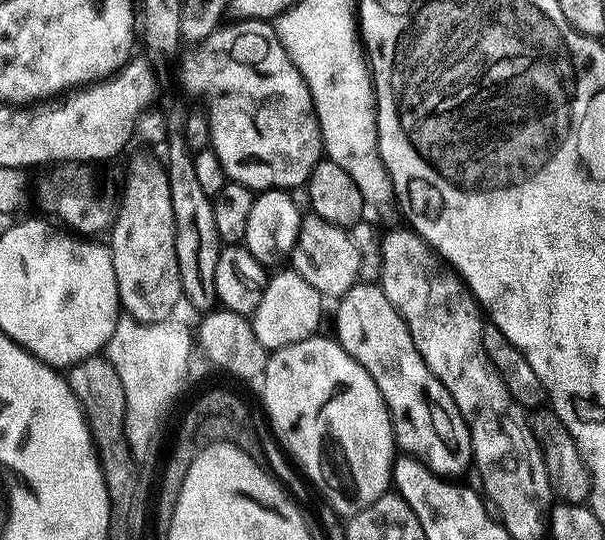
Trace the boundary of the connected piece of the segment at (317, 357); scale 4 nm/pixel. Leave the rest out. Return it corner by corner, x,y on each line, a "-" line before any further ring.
317,333
306,341
279,347
269,354
262,376
264,407
277,437
284,439
289,453
300,462
313,485
328,498
327,506
341,517
351,517
389,490
392,465
398,454
396,434
392,432
388,406
370,373
366,373
335,338
323,339
322,336

